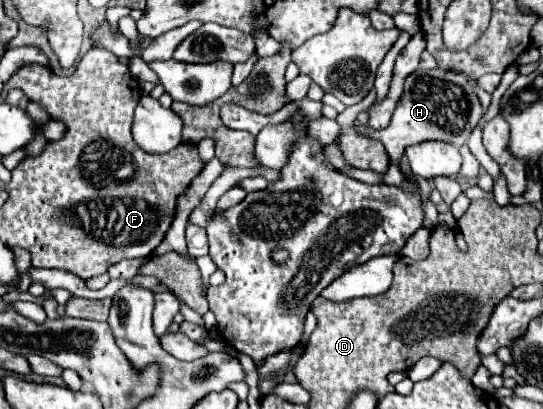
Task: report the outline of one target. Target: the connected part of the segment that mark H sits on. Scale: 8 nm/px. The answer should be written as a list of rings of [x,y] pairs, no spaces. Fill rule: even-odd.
[[[434,68],[434,70],[416,70],[406,78],[404,94],[394,110],[388,128],[376,131],[364,125],[355,128],[368,138],[382,140],[390,156],[390,162],[398,166],[398,160],[401,159],[406,146],[414,146],[426,140],[440,140],[454,144],[458,148],[464,146],[470,138],[470,132],[478,126],[482,114],[484,110],[480,106],[480,100],[464,74]]]

